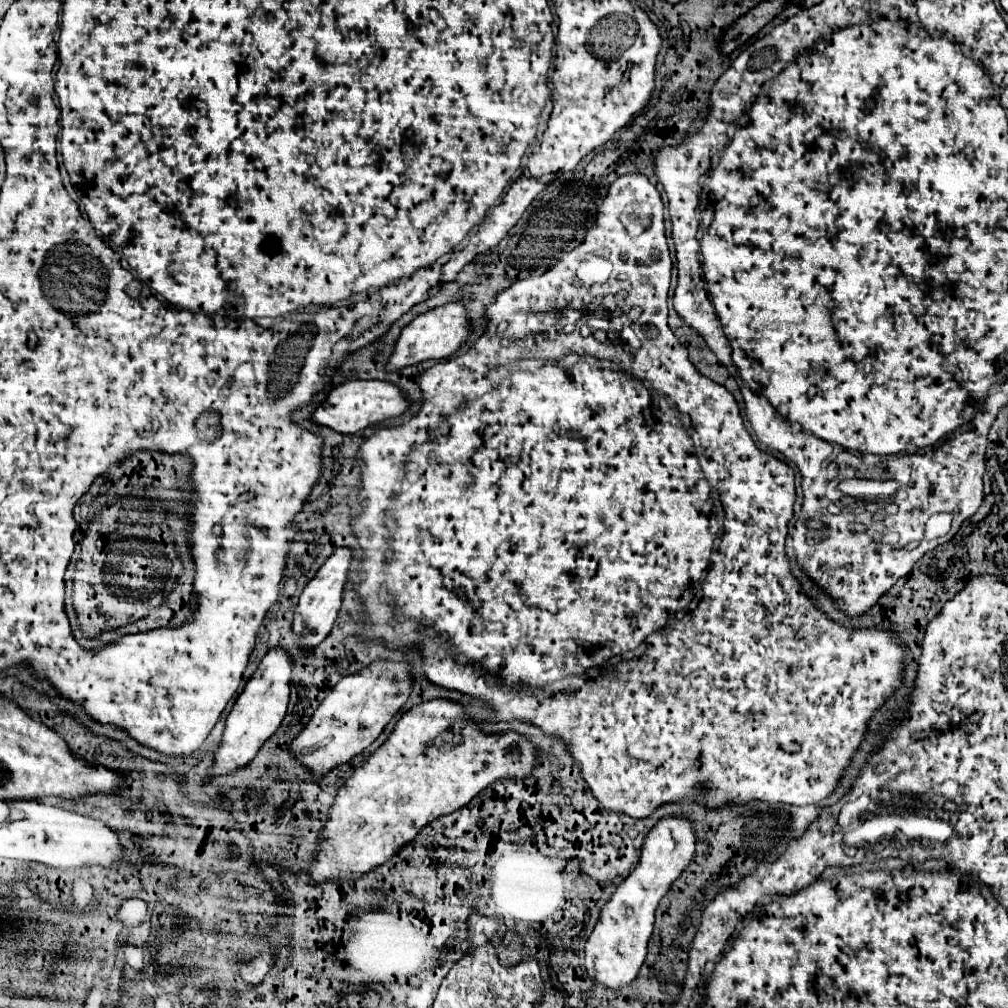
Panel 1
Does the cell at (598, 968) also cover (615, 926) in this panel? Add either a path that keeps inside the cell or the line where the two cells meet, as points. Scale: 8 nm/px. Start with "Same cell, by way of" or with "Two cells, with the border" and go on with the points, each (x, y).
Same cell, by way of (606, 947)

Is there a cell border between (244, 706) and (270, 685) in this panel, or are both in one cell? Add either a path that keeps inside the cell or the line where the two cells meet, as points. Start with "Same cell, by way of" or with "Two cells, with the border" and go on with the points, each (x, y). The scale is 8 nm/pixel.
Same cell, by way of (252, 690)

